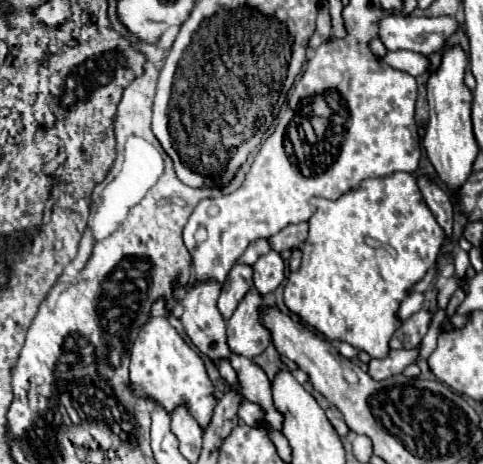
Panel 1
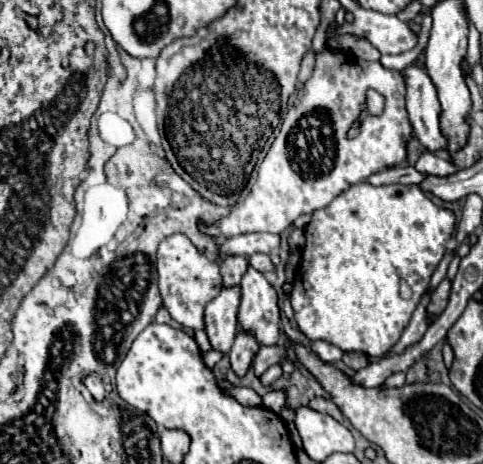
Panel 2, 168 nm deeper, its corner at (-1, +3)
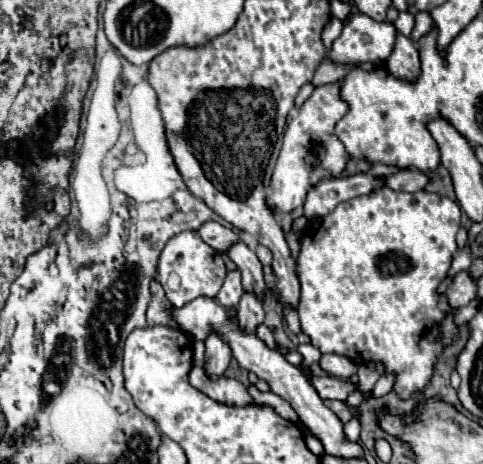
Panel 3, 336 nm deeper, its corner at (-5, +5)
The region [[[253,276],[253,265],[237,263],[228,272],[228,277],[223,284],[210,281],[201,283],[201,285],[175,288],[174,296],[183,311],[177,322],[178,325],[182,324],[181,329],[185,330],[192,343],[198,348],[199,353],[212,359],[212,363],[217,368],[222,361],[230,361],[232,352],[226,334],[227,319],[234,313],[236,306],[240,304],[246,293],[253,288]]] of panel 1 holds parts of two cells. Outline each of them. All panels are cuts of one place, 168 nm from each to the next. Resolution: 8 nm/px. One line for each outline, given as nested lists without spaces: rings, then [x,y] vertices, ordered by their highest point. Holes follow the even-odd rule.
[[[237,263],[228,272],[225,283],[221,284],[222,290],[218,298],[220,313],[229,319],[242,298],[253,288],[253,265]]]
[[[210,281],[201,283],[201,285],[189,285],[185,288],[178,286],[174,291],[177,303],[183,311],[177,322],[178,325],[182,324],[181,329],[185,330],[192,343],[198,348],[199,353],[205,355],[208,359],[212,359],[212,363],[217,368],[222,361],[230,361],[232,355],[226,334],[227,319],[218,309],[218,298],[221,290],[221,284]]]

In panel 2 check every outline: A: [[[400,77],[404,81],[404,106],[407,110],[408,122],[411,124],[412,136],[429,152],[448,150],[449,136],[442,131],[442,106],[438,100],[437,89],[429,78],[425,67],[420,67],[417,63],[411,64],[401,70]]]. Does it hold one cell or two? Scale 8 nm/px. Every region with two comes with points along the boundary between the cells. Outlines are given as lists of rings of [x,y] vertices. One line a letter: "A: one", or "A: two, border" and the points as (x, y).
A: one

